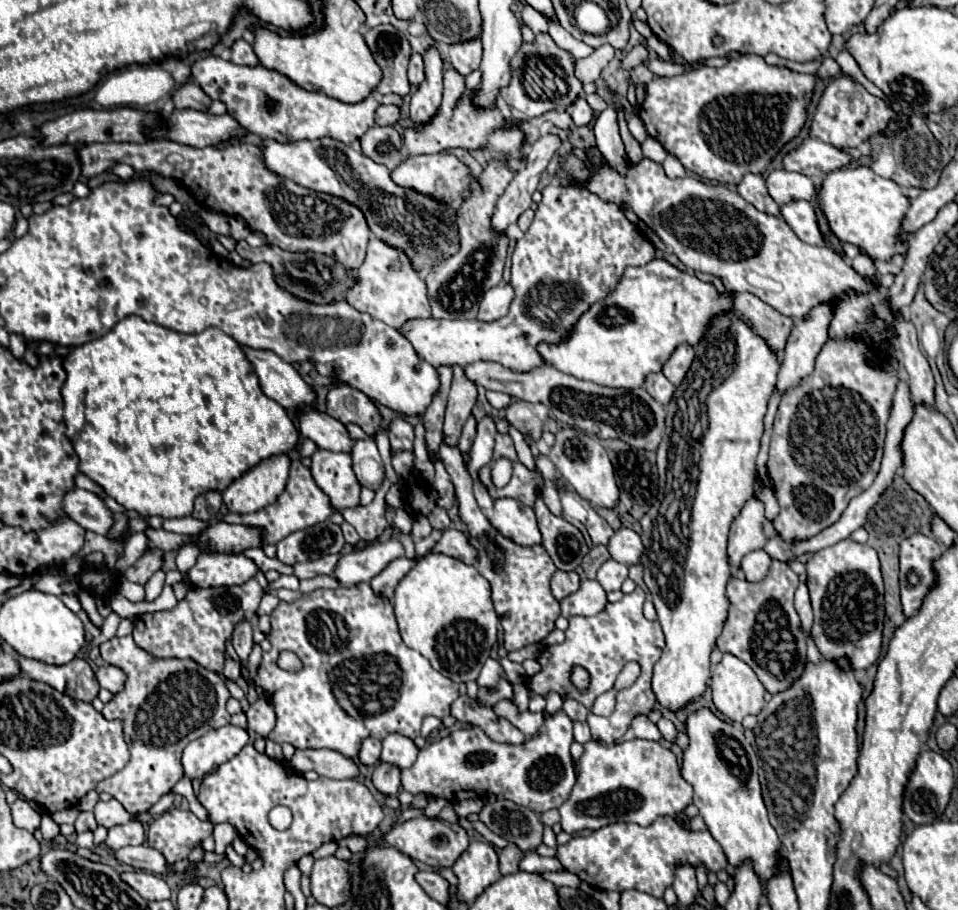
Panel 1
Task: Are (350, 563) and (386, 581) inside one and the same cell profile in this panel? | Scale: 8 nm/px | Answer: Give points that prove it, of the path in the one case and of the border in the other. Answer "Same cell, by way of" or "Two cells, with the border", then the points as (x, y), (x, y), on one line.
Two cells, with the border (370, 583), (370, 581), (375, 576), (377, 576), (377, 574), (380, 574), (391, 562), (393, 562), (393, 560), (397, 560), (397, 558), (404, 557)

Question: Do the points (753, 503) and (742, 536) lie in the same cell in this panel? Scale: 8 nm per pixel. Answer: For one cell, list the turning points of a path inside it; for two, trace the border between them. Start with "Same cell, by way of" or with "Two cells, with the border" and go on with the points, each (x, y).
Same cell, by way of (744, 536)

